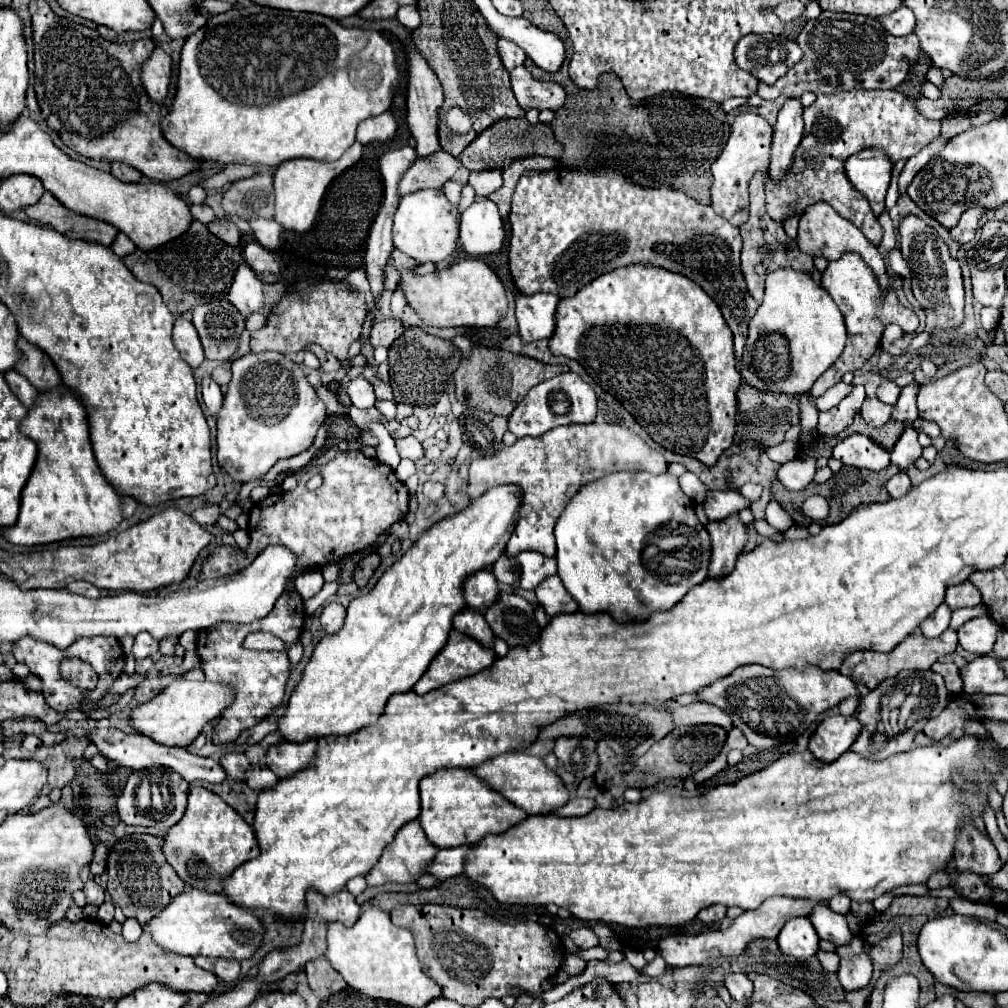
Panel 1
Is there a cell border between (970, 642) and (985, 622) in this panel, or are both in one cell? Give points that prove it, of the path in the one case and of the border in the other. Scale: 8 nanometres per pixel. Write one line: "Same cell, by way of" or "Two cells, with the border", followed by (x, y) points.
Same cell, by way of (981, 633)

